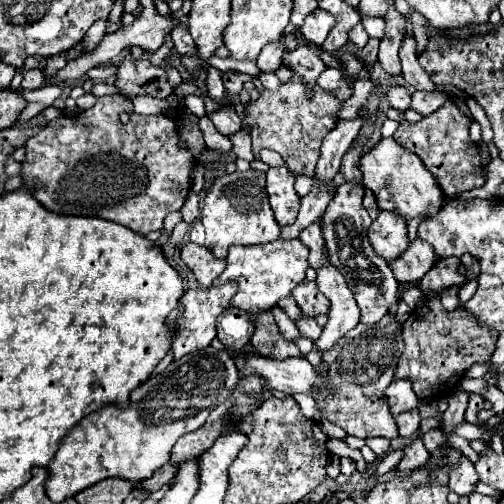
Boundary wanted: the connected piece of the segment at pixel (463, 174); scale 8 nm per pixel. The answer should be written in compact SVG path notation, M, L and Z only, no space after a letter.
M446 102L438 108L438 112L422 118L420 122L402 122L394 134L394 140L418 154L424 166L434 174L438 184L442 186L448 198L456 198L468 190L480 188L484 184L484 172L480 168L478 146L468 136L470 120L462 114L462 110L454 102Z

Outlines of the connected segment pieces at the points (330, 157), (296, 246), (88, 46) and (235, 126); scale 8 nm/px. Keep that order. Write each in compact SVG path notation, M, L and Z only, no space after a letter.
M354 118L348 122L338 120L334 130L328 132L328 136L324 138L322 148L320 148L320 158L316 164L316 174L314 174L314 178L320 186L334 184L334 176L340 172L342 156L346 154L346 150L350 148L354 138L358 136L360 124L362 124L360 118Z
M276 240L252 248L232 246L226 256L226 270L212 282L212 286L222 286L228 282L238 282L240 288L232 298L232 308L240 308L250 316L270 310L280 298L290 296L290 292L304 280L308 270L308 248L300 240Z
M108 18L94 22L94 24L92 24L92 28L86 32L86 36L84 36L84 40L82 40L84 50L92 50L92 48L96 48L96 44L102 40L102 36L104 36L106 28L108 28Z
M230 106L212 112L210 118L212 118L216 130L218 130L220 134L224 134L224 136L232 136L232 134L236 134L236 132L242 128L242 120L240 120L240 116L238 116L236 110L230 108Z

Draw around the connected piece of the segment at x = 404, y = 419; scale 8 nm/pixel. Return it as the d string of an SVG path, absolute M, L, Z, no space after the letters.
M418 410L404 412L404 416L396 416L396 424L400 428L400 436L412 438L420 426L420 412Z

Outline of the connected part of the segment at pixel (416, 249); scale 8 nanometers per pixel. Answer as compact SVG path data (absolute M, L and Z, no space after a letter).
M414 240L408 246L408 250L396 262L392 262L388 266L394 272L398 282L418 284L422 280L422 276L436 266L438 260L440 260L440 256L432 250L430 244L426 244L422 240Z

